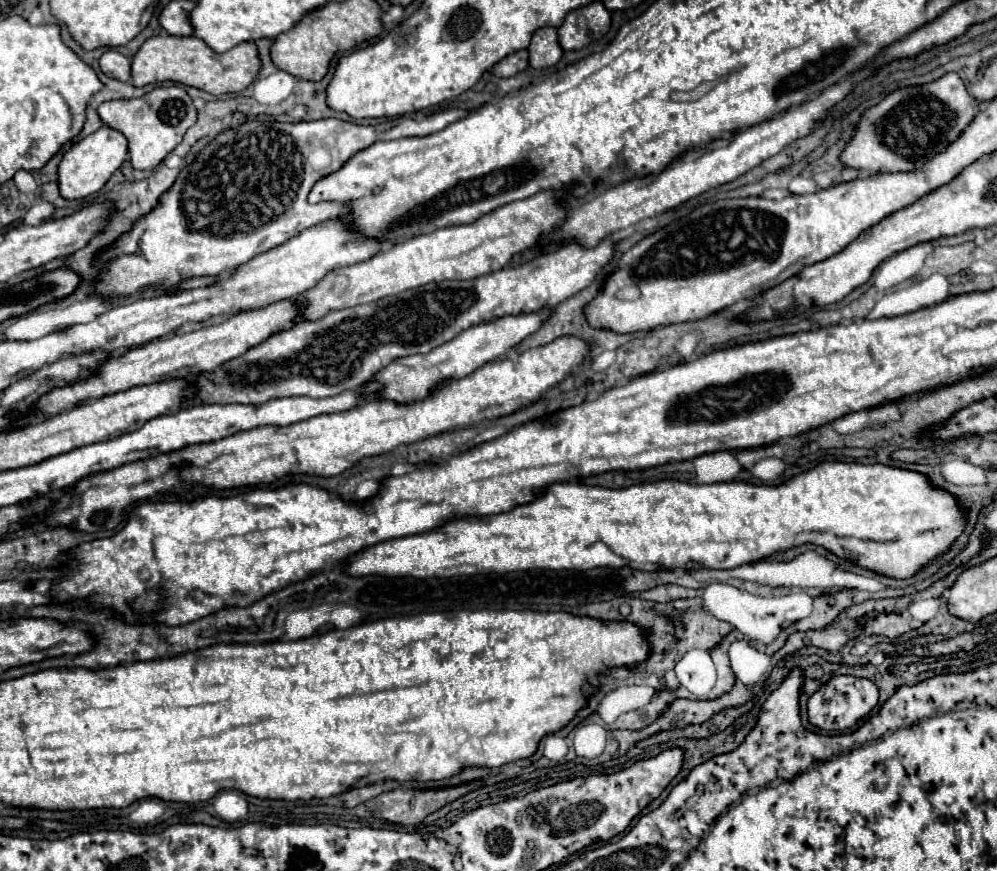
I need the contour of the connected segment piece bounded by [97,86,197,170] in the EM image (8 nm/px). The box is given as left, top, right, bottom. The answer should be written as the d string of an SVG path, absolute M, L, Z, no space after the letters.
M181 86L155 88L141 98L133 100L111 100L103 102L99 108L99 118L103 124L125 134L129 142L129 158L137 170L153 170L161 160L173 152L173 148L183 140L185 132L197 122L197 110L191 96Z

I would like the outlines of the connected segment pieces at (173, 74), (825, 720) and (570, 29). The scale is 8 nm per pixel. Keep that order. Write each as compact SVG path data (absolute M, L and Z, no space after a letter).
M153 36L145 40L145 44L131 60L131 72L133 72L131 82L135 86L147 86L147 84L169 80L221 96L221 94L233 94L245 90L249 84L253 84L259 70L261 70L261 60L255 42L243 42L223 54L217 54L197 36L185 36L185 38Z
M835 676L809 698L807 704L809 720L821 730L829 730L829 732L845 730L851 728L863 716L867 716L877 706L877 700L879 700L879 692L871 680L857 676Z
M591 2L567 14L559 28L559 44L563 50L581 50L601 40L611 28L611 14L601 2Z

